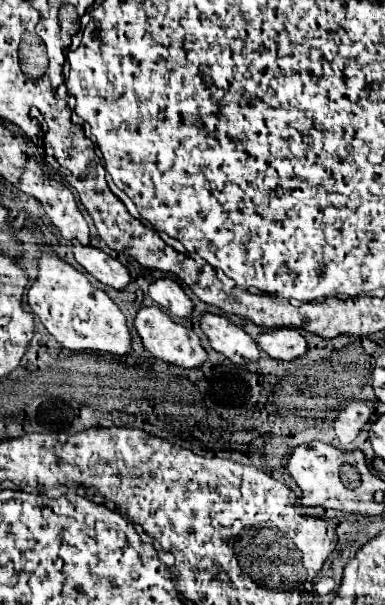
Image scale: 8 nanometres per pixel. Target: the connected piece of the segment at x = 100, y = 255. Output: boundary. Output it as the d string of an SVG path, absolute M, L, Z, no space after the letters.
M71 245L75 259L85 267L89 275L93 275L97 281L113 287L115 291L123 291L131 277L123 263L109 257L105 251L95 247L83 247L83 245Z

